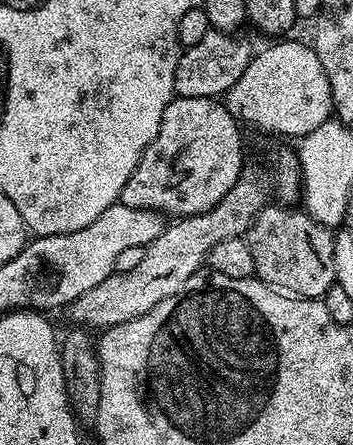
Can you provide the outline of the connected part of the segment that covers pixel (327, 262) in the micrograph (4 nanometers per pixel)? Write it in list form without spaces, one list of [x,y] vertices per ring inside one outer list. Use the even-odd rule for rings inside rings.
[[[277,206],[263,207],[244,236],[248,249],[252,249],[254,275],[269,287],[284,291],[287,295],[297,295],[299,299],[322,299],[336,283],[336,264],[333,260],[335,232],[297,206]]]

